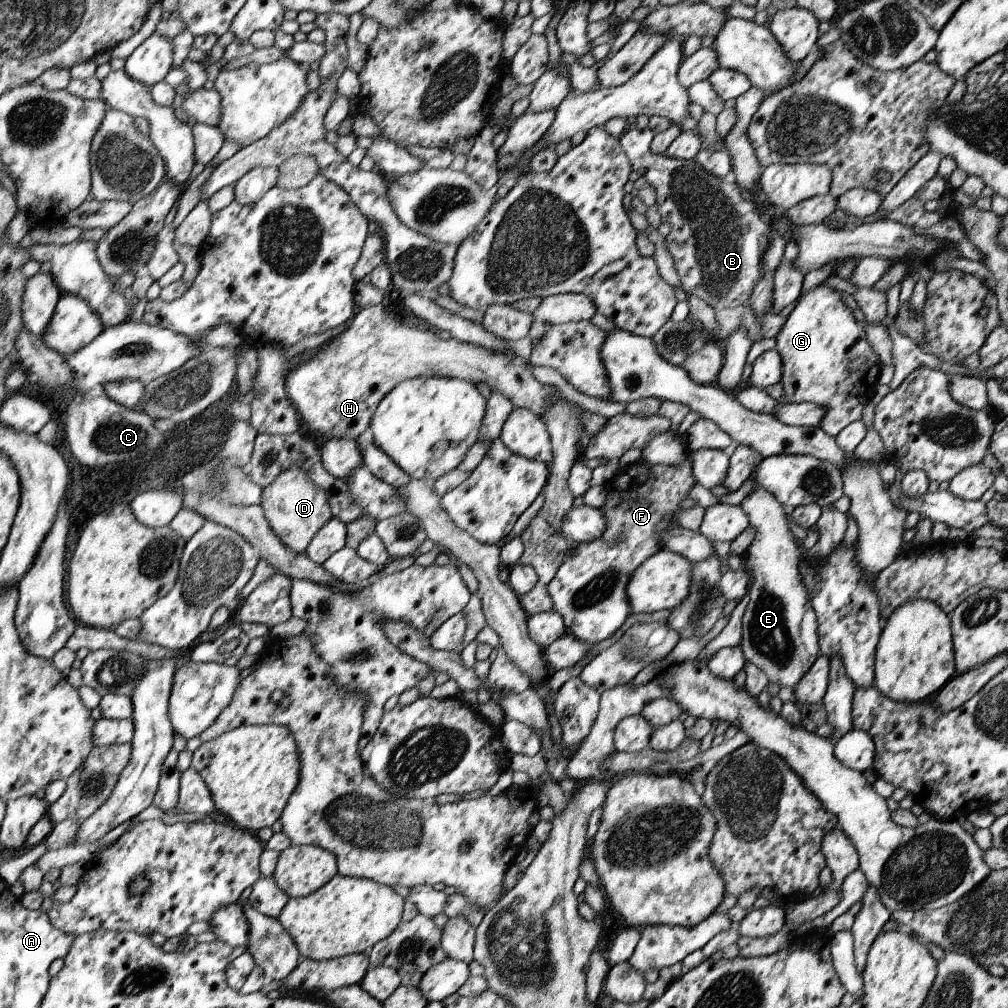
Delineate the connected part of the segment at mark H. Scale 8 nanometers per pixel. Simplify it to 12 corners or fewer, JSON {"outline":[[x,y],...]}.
{"outline":[[357,310],[285,376],[312,432],[352,440],[416,377],[544,416],[559,390],[518,355]]}

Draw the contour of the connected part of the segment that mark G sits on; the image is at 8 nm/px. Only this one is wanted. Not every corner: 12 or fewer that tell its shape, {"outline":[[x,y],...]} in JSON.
{"outline":[[818,285],[775,336],[782,403],[832,438],[875,399],[879,356]]}

